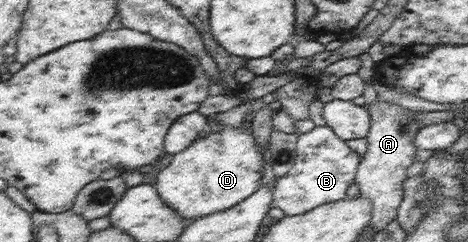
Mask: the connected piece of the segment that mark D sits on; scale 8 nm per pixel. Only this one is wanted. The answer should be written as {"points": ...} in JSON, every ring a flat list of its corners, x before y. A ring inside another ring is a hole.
{"points":[[248,121,238,128,227,125,222,131,207,131,192,141,187,149,175,154,171,163,159,171,155,188,159,197,169,208,175,210,179,216,187,218,191,223,197,218,235,207,253,195,262,185,260,180,264,172,263,164,267,161,267,157,263,156,263,151,258,148]]}

